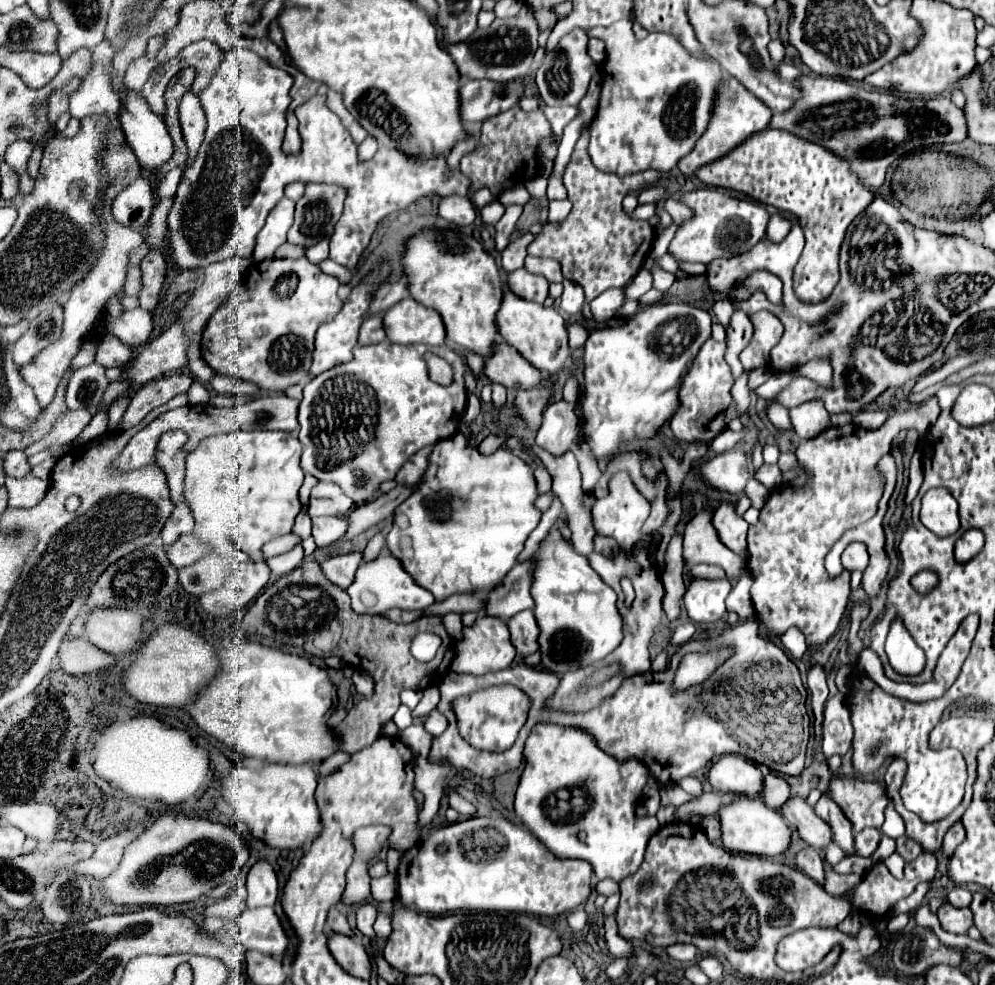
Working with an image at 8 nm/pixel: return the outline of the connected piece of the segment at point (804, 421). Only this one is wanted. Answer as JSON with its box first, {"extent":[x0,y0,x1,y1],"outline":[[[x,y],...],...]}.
{"extent":[790,399,830,439],"outline":[[[816,399],[790,409],[790,417],[796,434],[802,438],[810,439],[830,427],[830,415],[824,409],[824,403]]]}

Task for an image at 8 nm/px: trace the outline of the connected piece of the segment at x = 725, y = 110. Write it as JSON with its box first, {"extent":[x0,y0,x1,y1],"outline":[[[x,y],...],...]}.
{"extent":[678,77,772,177],"outline":[[[728,77],[720,85],[716,107],[714,107],[714,115],[712,115],[712,123],[708,125],[708,131],[698,139],[696,147],[692,149],[692,153],[688,153],[684,159],[680,159],[678,169],[682,171],[682,175],[694,177],[694,173],[700,167],[704,167],[704,165],[728,155],[732,149],[736,149],[742,141],[752,137],[754,133],[768,129],[770,119],[772,119],[772,111],[758,97],[754,97],[746,87],[742,87],[742,83],[738,83],[736,79]]]}

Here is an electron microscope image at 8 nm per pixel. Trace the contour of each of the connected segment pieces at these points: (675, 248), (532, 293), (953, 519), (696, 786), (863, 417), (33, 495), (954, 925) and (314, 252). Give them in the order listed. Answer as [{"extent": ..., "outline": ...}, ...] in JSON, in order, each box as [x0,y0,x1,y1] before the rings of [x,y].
[{"extent":[670,189,768,259],"outline":[[[694,189],[686,191],[680,197],[680,203],[692,209],[692,217],[680,223],[676,237],[670,243],[670,253],[674,259],[718,259],[718,257],[734,257],[752,249],[760,239],[764,239],[768,225],[768,211],[756,203],[746,199],[736,199],[730,195],[722,195],[722,191],[714,189]]]},{"extent":[506,269,548,303],"outline":[[[516,269],[510,271],[506,277],[506,285],[512,293],[516,293],[518,297],[526,299],[526,301],[534,301],[534,303],[544,303],[544,299],[548,297],[548,281],[542,275],[532,275],[526,269]]]},{"extent":[920,487,958,537],"outline":[[[944,487],[930,489],[921,501],[920,521],[940,537],[948,537],[958,531],[958,503]]]},{"extent":[678,777,704,797],"outline":[[[696,777],[682,779],[678,785],[680,785],[686,793],[690,793],[690,795],[694,795],[694,797],[700,797],[700,795],[704,793],[704,787],[702,787],[702,783],[700,783]]]},{"extent":[852,411,888,429],"outline":[[[859,411],[852,414],[853,423],[866,429],[877,429],[888,418],[887,411]]]},{"extent":[6,475,50,507],"outline":[[[28,475],[24,479],[6,477],[6,485],[10,489],[10,507],[34,507],[46,497],[50,481]]]},{"extent":[936,901,974,933],"outline":[[[948,901],[940,905],[936,911],[942,927],[950,933],[966,933],[974,923],[972,923],[972,911],[970,909],[956,909]]]},{"extent":[306,239,328,263],"outline":[[[322,239],[318,243],[314,243],[312,247],[306,249],[306,257],[312,261],[312,263],[318,263],[322,259],[328,257],[328,239]]]}]

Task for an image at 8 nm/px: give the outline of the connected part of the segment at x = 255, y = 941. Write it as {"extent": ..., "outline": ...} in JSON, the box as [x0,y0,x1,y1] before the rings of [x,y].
{"extent":[238,907,290,959],"outline":[[[272,907],[260,909],[246,909],[238,917],[238,941],[248,951],[260,951],[264,955],[282,959],[290,945],[290,937],[282,927],[280,917]]]}

